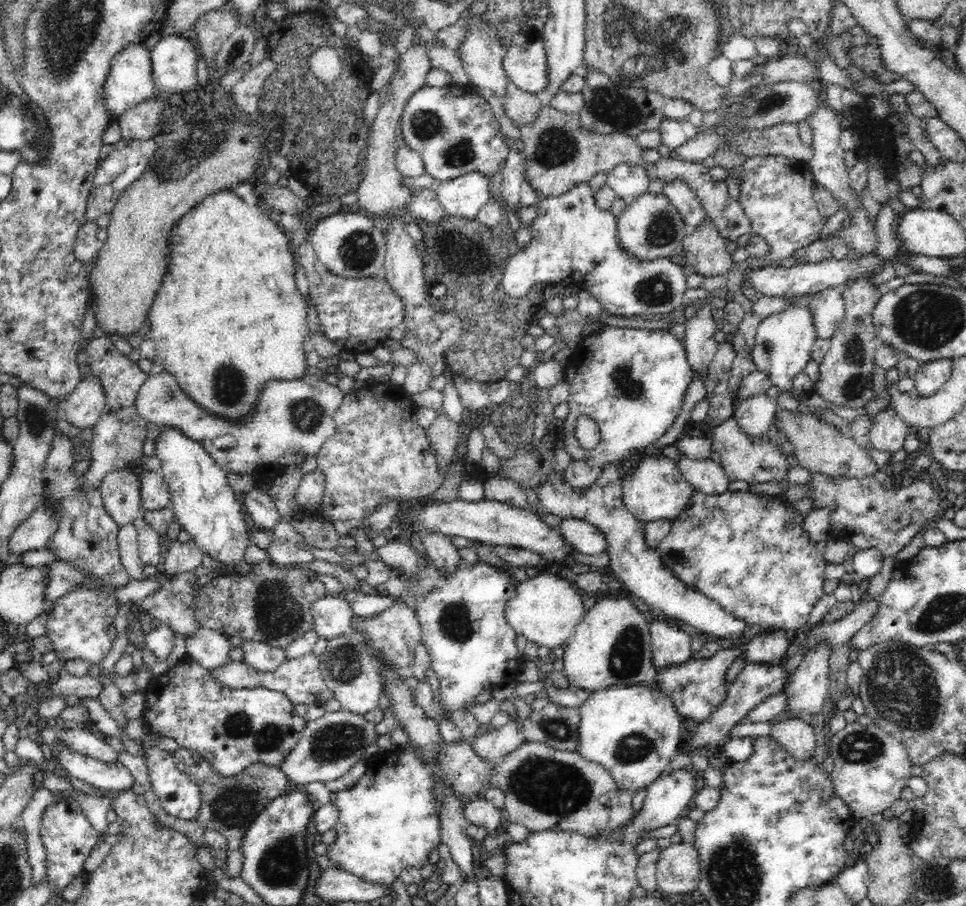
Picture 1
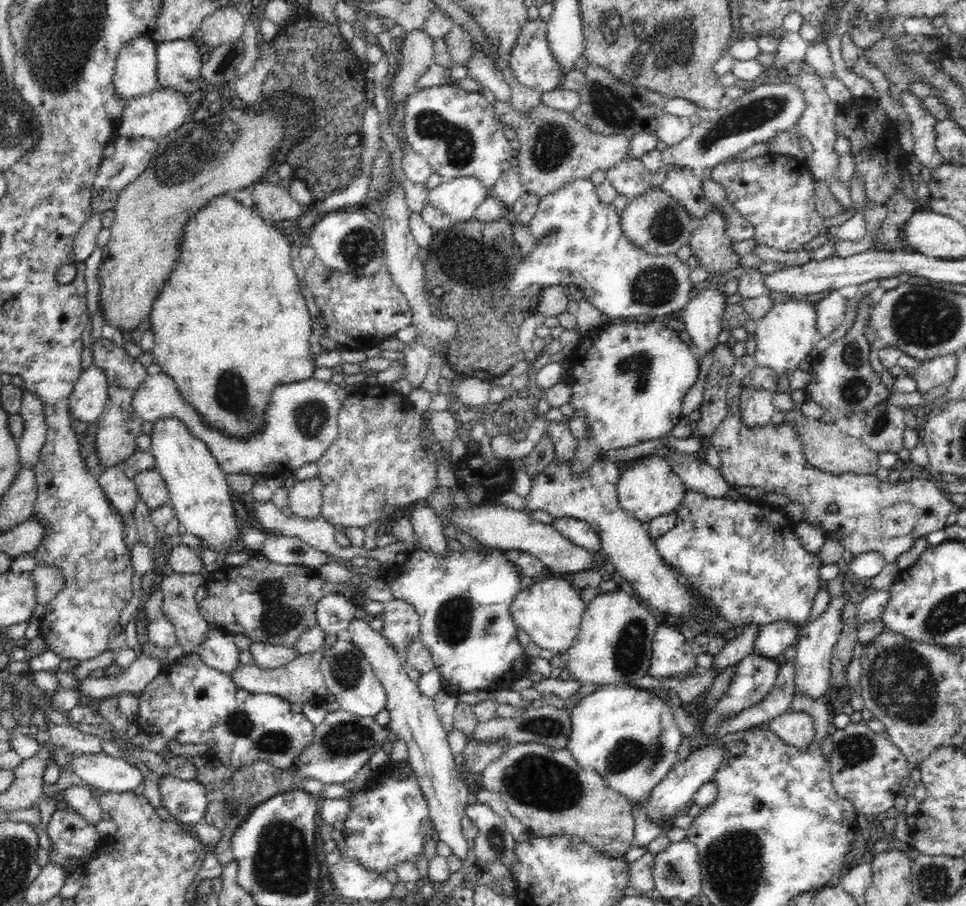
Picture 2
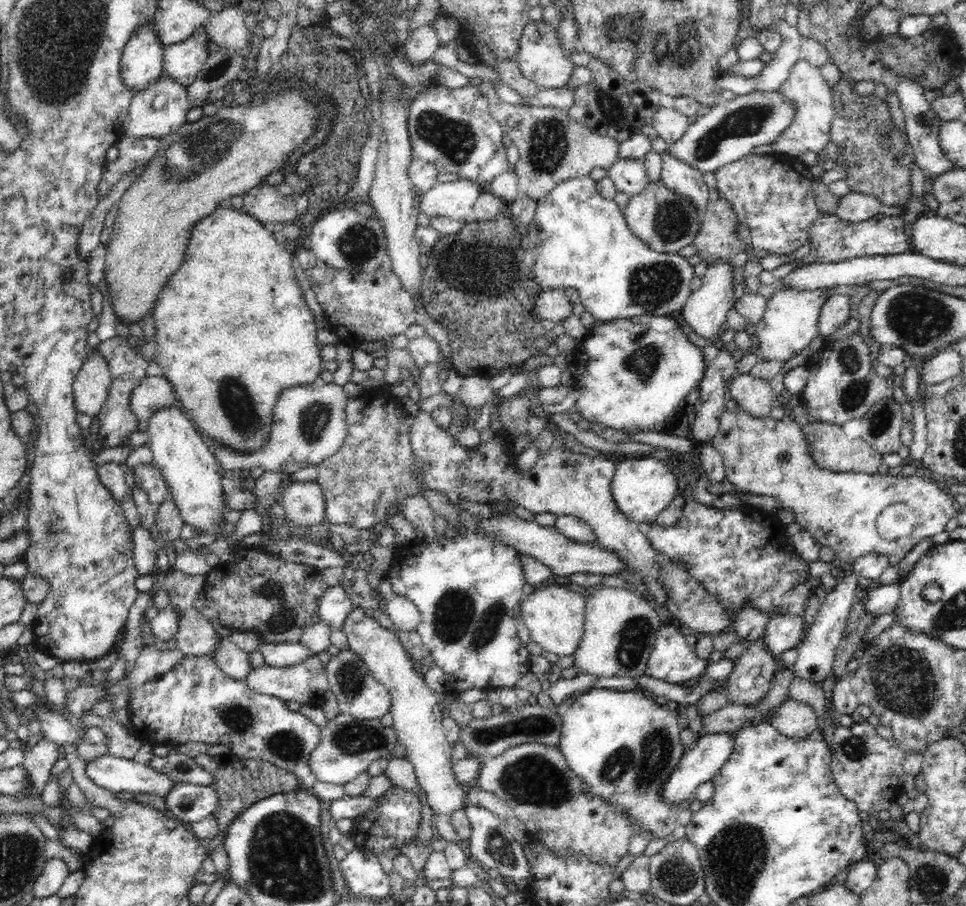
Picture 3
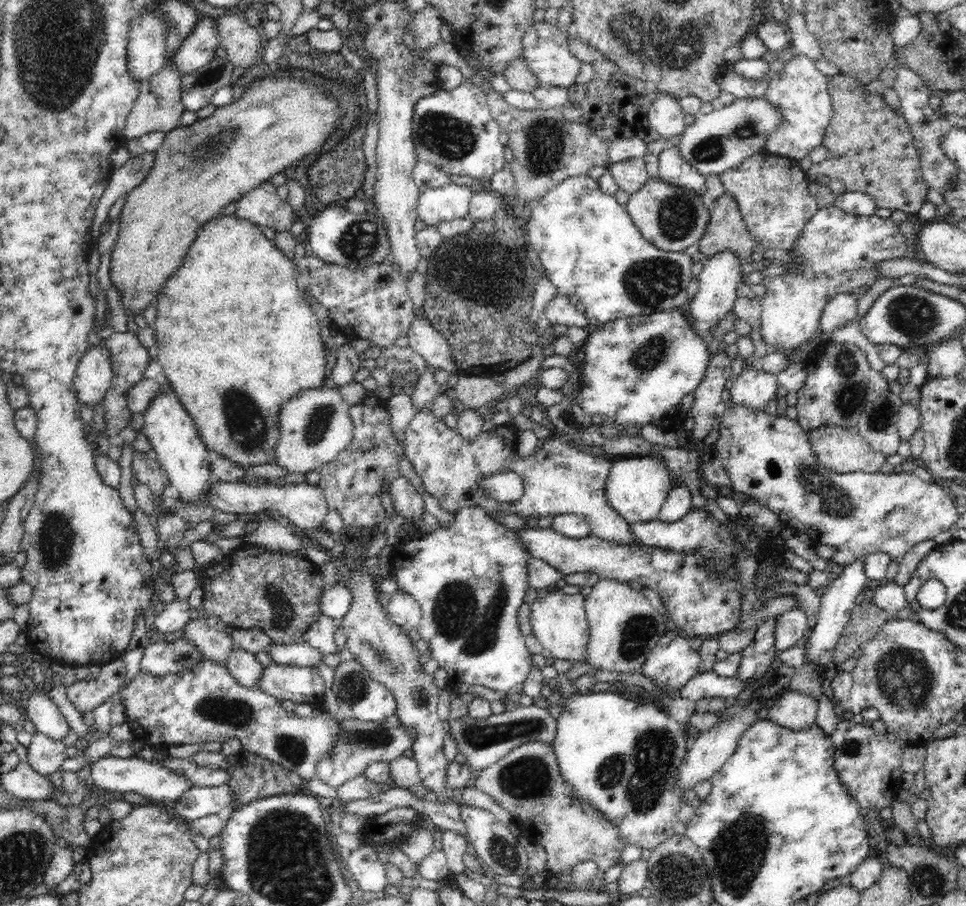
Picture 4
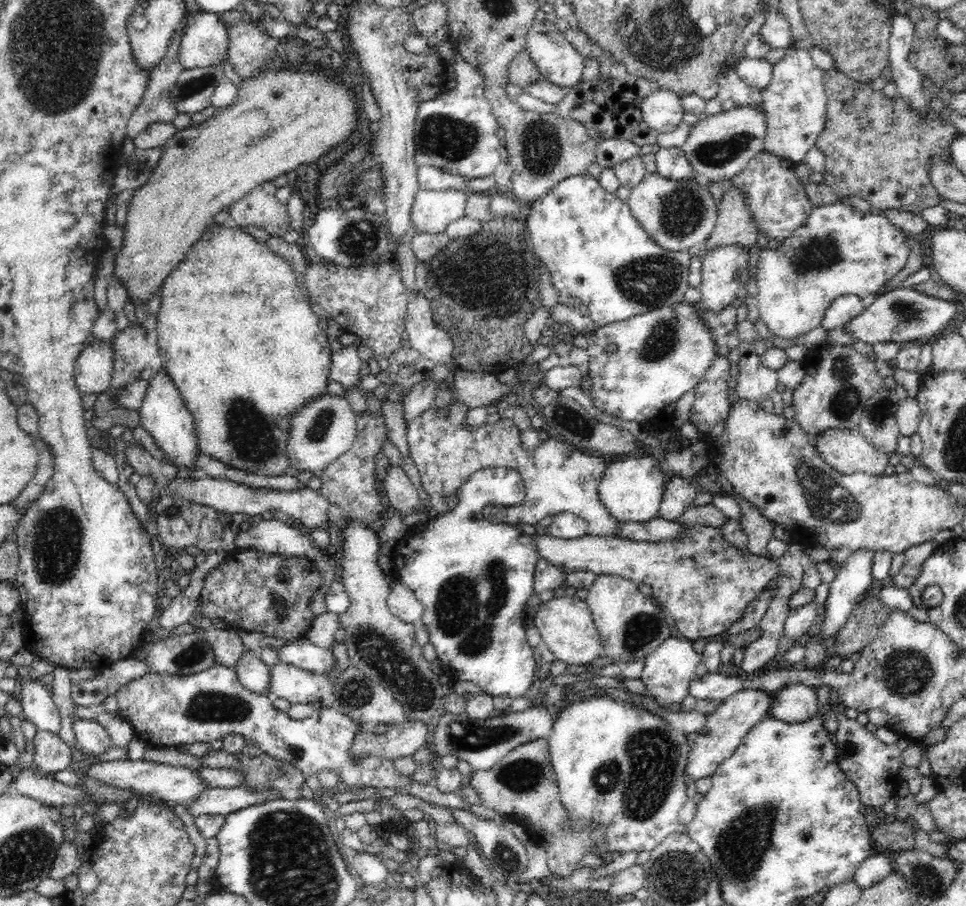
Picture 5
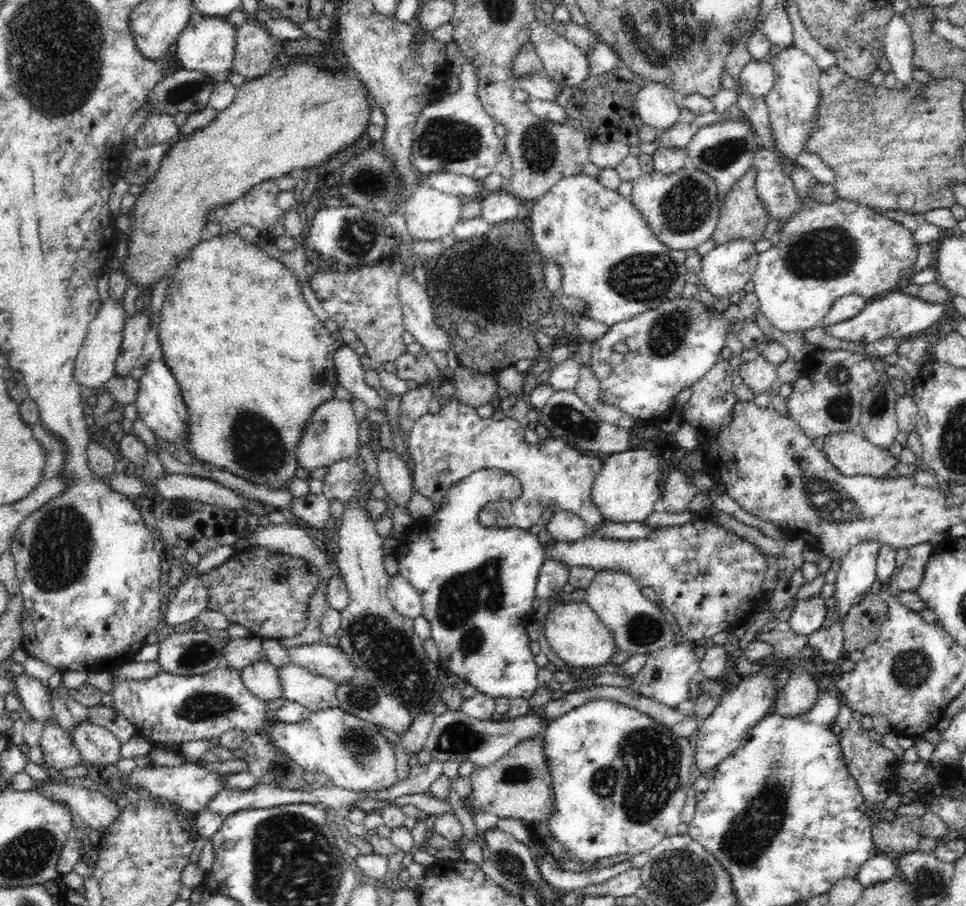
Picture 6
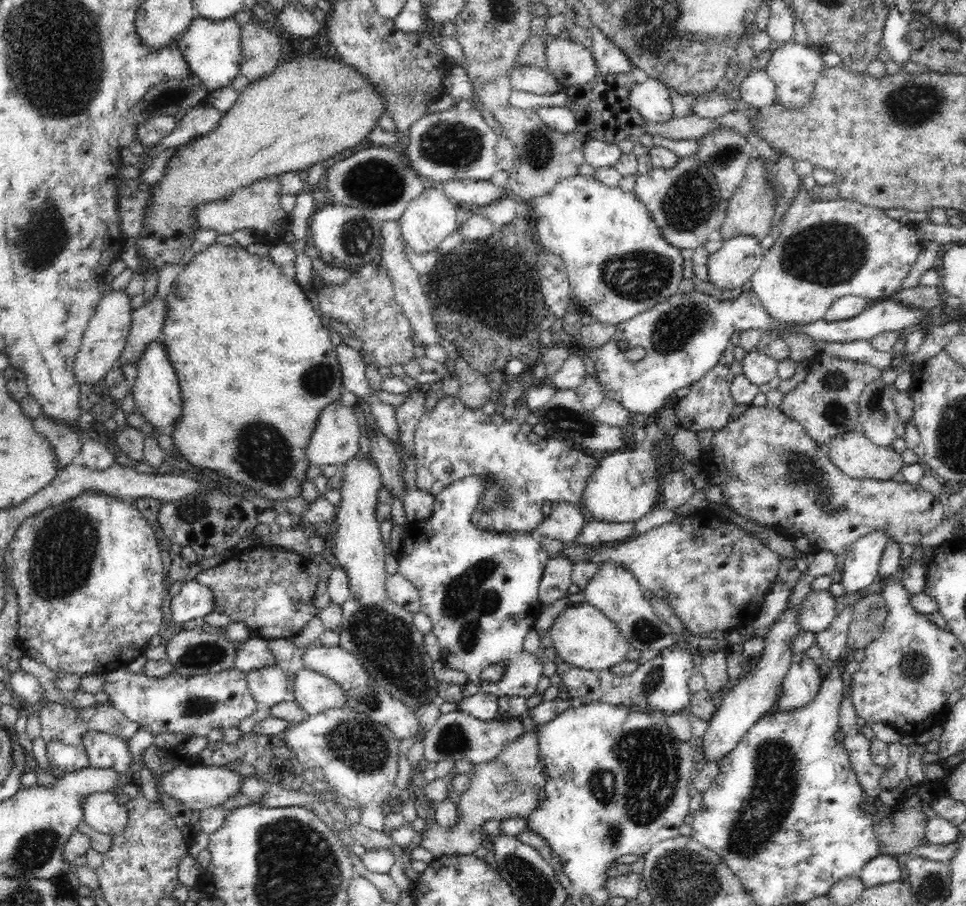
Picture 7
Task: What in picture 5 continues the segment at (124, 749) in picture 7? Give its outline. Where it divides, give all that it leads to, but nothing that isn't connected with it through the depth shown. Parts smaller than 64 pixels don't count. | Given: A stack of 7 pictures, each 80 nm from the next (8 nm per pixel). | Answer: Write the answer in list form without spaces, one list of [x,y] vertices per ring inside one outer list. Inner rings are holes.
[[[74,715],[73,729],[76,735],[75,747],[84,757],[98,757],[112,746],[109,732],[94,720],[83,720]]]

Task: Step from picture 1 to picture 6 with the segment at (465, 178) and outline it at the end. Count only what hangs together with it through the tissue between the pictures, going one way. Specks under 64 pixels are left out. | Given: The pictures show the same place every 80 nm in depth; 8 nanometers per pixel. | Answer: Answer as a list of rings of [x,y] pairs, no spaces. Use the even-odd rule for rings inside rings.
[[[418,185],[413,190],[404,208],[407,231],[414,241],[435,241],[453,232],[454,225],[461,219],[464,199],[444,194],[440,190]]]

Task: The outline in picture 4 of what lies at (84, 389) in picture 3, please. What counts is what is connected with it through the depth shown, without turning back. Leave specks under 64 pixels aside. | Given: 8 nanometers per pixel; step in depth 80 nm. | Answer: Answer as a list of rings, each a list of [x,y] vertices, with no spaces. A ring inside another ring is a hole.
[[[102,345],[90,346],[77,365],[73,380],[78,402],[93,407],[103,402],[113,374],[110,353]]]

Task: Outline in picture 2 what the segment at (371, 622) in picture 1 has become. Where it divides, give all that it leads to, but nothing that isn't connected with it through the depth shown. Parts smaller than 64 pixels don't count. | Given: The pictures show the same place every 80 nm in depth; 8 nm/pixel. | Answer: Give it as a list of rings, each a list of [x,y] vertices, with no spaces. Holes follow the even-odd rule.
[[[393,599],[385,603],[379,617],[383,621],[379,633],[400,656],[405,658],[408,644],[419,637],[420,621],[416,609],[409,602]]]

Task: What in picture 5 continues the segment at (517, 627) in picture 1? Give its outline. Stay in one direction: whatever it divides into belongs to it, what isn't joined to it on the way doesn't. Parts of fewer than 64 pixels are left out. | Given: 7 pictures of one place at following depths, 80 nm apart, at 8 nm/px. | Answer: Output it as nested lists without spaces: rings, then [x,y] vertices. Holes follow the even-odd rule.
[[[566,594],[542,601],[533,619],[542,642],[553,652],[554,658],[570,666],[589,665],[596,657],[601,657],[605,649],[586,601],[576,595],[570,597]]]

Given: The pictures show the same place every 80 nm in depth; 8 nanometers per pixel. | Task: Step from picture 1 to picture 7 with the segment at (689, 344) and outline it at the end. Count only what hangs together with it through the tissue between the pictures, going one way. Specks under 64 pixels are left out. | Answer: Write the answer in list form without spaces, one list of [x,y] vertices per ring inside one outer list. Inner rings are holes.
[[[740,234],[725,240],[720,249],[712,253],[707,261],[707,280],[712,286],[720,291],[732,291],[742,287],[746,280],[750,279],[755,270],[761,265],[762,258],[766,250],[760,247],[760,240],[753,236]]]

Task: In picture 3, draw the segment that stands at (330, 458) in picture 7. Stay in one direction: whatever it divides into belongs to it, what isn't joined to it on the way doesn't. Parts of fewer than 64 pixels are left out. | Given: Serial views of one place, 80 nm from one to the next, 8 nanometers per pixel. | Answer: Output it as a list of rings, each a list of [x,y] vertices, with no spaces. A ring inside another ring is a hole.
[[[318,377],[310,384],[293,386],[281,390],[277,396],[272,415],[272,430],[268,442],[251,453],[238,453],[226,445],[207,440],[221,470],[232,470],[242,474],[246,469],[262,468],[266,472],[293,472],[307,466],[319,465],[326,457],[332,456],[346,440],[348,425],[345,408],[348,396],[343,386],[326,383]]]

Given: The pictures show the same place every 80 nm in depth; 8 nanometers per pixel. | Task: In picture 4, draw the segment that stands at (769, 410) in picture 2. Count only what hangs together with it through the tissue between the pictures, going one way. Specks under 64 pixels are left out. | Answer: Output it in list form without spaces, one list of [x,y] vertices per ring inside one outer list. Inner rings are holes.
[[[744,370],[727,387],[729,403],[744,405],[752,410],[772,410],[775,394],[780,392],[776,375],[764,371]]]

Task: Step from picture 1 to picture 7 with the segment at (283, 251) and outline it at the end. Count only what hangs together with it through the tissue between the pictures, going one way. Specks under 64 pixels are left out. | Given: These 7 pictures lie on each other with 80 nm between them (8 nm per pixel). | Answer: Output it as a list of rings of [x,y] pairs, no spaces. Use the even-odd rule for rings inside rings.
[[[214,243],[202,252],[189,255],[187,257],[187,265],[173,280],[170,294],[167,296],[167,302],[169,302],[169,308],[166,309],[166,320],[162,330],[164,339],[161,341],[164,343],[166,351],[169,352],[170,363],[173,364],[174,371],[179,378],[179,385],[182,393],[182,411],[179,414],[176,426],[174,426],[174,433],[169,433],[172,437],[174,437],[174,445],[176,446],[179,454],[193,466],[198,466],[198,468],[201,469],[208,468],[208,470],[212,470],[218,475],[224,475],[235,483],[240,483],[241,486],[244,486],[248,490],[255,490],[258,494],[260,494],[260,496],[269,498],[270,500],[281,501],[284,499],[301,497],[301,486],[306,480],[306,469],[310,465],[309,459],[306,459],[305,450],[310,444],[310,438],[313,437],[314,430],[317,429],[317,422],[321,416],[322,409],[324,409],[325,406],[332,405],[334,401],[338,401],[340,399],[340,393],[343,390],[342,370],[340,369],[340,364],[338,363],[338,358],[335,352],[335,349],[337,348],[337,339],[334,332],[330,332],[328,328],[324,327],[324,324],[322,324],[322,316],[320,316],[319,312],[314,310],[314,306],[312,306],[310,300],[306,297],[303,288],[298,284],[296,278],[290,275],[280,265],[272,262],[272,260],[268,259],[268,257],[252,253],[250,248],[242,247],[241,245],[239,247],[234,247]]]

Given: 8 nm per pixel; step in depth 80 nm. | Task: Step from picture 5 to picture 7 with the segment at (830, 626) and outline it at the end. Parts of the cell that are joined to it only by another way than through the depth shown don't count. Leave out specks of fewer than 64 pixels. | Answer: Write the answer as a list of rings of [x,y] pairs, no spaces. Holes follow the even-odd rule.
[[[881,530],[860,536],[845,554],[841,584],[846,594],[861,595],[878,579],[879,559],[891,538]]]

